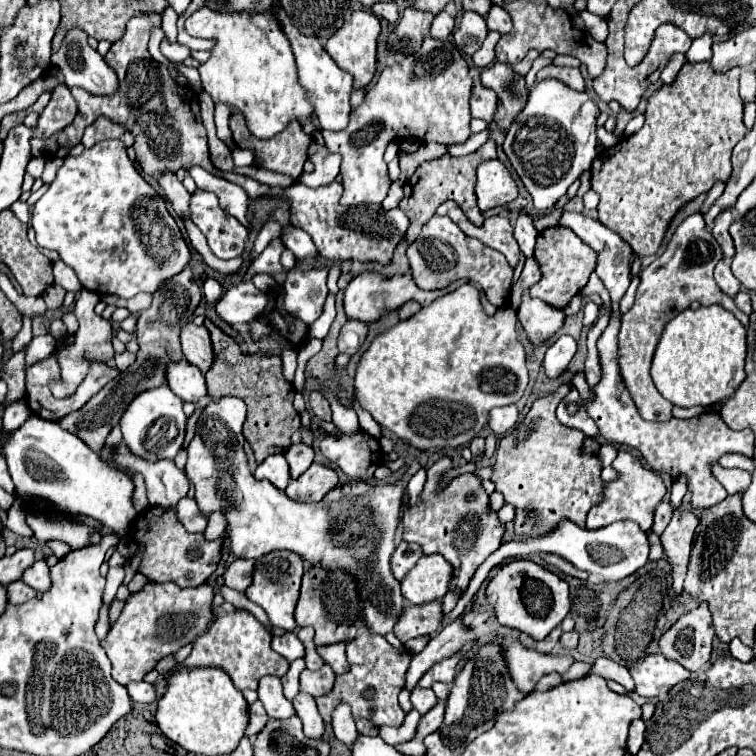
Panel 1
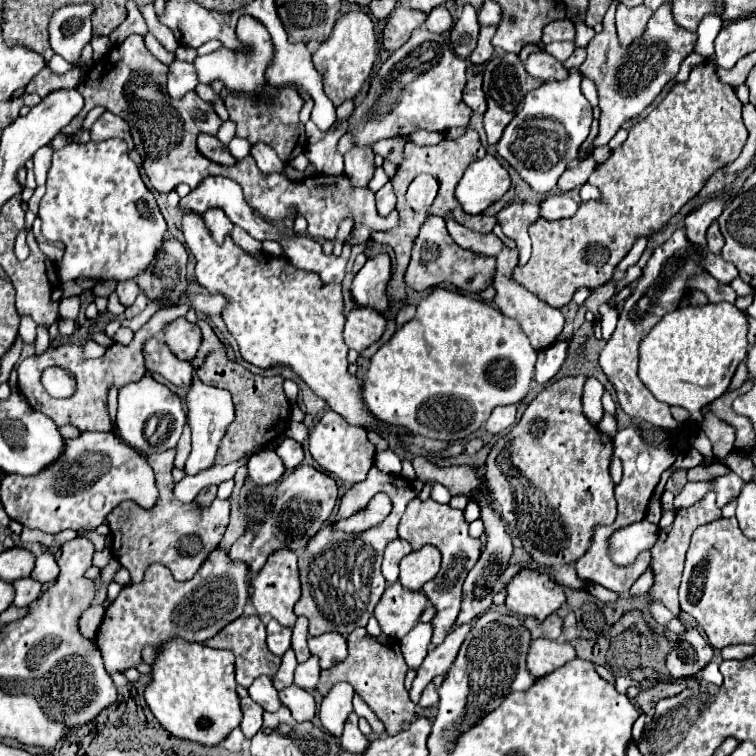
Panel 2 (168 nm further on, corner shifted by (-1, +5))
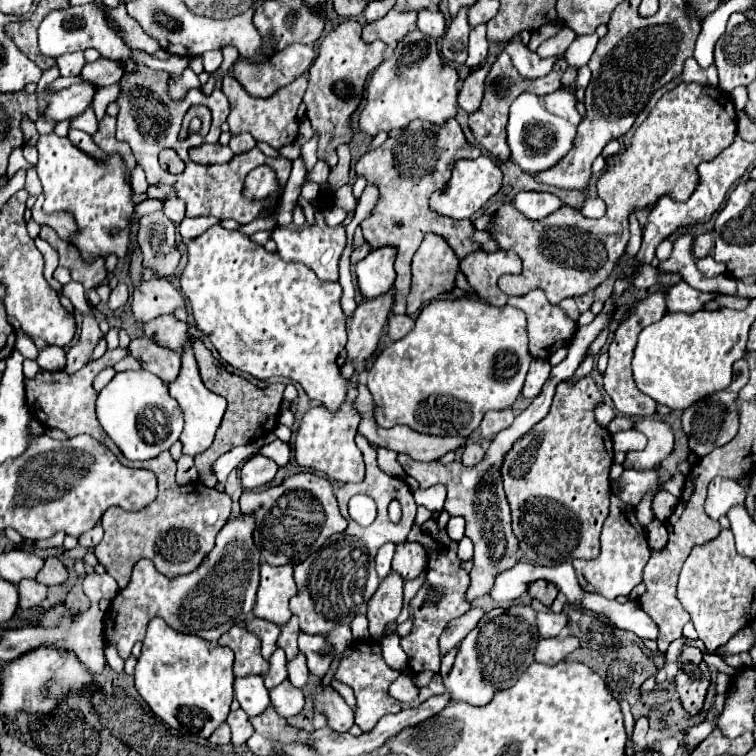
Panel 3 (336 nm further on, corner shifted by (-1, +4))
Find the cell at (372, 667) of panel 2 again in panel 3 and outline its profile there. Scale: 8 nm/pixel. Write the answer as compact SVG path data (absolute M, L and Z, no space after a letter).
M368 641L358 643L350 649L346 649L342 653L342 659L338 663L338 669L334 673L334 679L350 685L356 693L356 701L358 701L358 709L356 709L356 723L360 725L362 731L370 731L382 715L386 713L398 713L402 711L402 703L396 701L390 693L388 687L396 681L396 677L400 675L400 671L388 667L388 663L382 657L382 651L378 645L372 645Z

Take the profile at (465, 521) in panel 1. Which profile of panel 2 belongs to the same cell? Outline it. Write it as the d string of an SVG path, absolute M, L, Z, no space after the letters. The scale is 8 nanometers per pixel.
M414 498L408 504L408 508L406 508L406 512L404 512L402 520L400 520L398 534L412 548L422 548L426 544L432 544L442 554L440 572L436 574L434 580L424 584L424 590L422 590L428 596L430 604L436 608L436 616L430 620L430 624L432 624L432 648L434 648L434 646L442 644L442 640L446 638L446 634L452 630L452 626L456 622L456 616L460 612L464 576L476 564L476 560L480 556L482 542L478 538L470 538L468 536L468 522L464 520L462 510L452 510L448 504L438 504L434 500L420 502L418 498Z

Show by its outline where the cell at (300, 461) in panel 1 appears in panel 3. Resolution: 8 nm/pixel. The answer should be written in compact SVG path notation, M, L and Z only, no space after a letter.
M276 439L276 441L268 443L268 445L264 445L260 449L260 453L266 455L266 457L270 457L272 461L276 461L280 467L284 467L290 461L290 457L292 457L292 447L288 443Z

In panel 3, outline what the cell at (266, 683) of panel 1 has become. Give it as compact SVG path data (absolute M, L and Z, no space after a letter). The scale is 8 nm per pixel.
M258 675L252 677L242 677L236 679L236 699L240 701L240 707L250 715L260 715L268 705L270 705L270 697L268 697L268 689L264 687L264 679Z

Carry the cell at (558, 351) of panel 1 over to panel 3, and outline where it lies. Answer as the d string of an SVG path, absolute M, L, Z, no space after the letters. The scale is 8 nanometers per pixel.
M534 359L532 365L530 365L530 371L528 371L528 377L526 377L526 383L524 383L524 389L522 389L522 395L524 397L536 397L542 389L542 385L546 383L548 375L552 371L552 365L548 359Z

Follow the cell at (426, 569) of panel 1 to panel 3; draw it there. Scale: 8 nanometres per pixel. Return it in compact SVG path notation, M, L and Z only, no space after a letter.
M400 543L396 547L396 557L392 561L392 569L402 575L402 579L416 579L426 569L428 555L420 543Z

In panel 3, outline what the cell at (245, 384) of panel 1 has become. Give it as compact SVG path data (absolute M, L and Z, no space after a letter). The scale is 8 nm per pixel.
M194 339L192 351L194 351L194 355L196 355L196 361L198 361L198 367L200 367L200 377L202 377L204 385L206 385L210 391L226 397L226 401L228 401L228 409L226 409L224 419L222 419L222 425L220 425L220 429L218 429L218 433L216 433L216 437L214 437L214 443L210 445L210 449L208 449L204 455L200 455L200 457L194 459L194 461L196 461L198 475L200 475L200 481L202 481L202 483L210 483L210 481L214 481L212 465L214 465L214 461L216 461L220 455L228 453L228 451L230 451L232 447L236 447L236 445L246 445L246 443L250 443L250 441L260 439L262 435L270 435L270 433L276 429L276 425L278 425L278 415L280 415L280 405L282 405L284 385L282 385L282 383L272 383L272 385L268 385L266 389L260 389L260 387L256 387L254 383L250 383L248 379L244 379L244 377L240 377L240 375L234 375L234 373L228 373L228 371L218 363L218 359L214 359L212 351L204 345L202 339Z

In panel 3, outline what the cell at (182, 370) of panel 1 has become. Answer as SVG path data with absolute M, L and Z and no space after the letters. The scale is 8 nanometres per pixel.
M138 337L130 343L130 355L136 357L142 367L158 375L164 383L172 383L180 375L180 355L172 349L156 345L148 337Z

